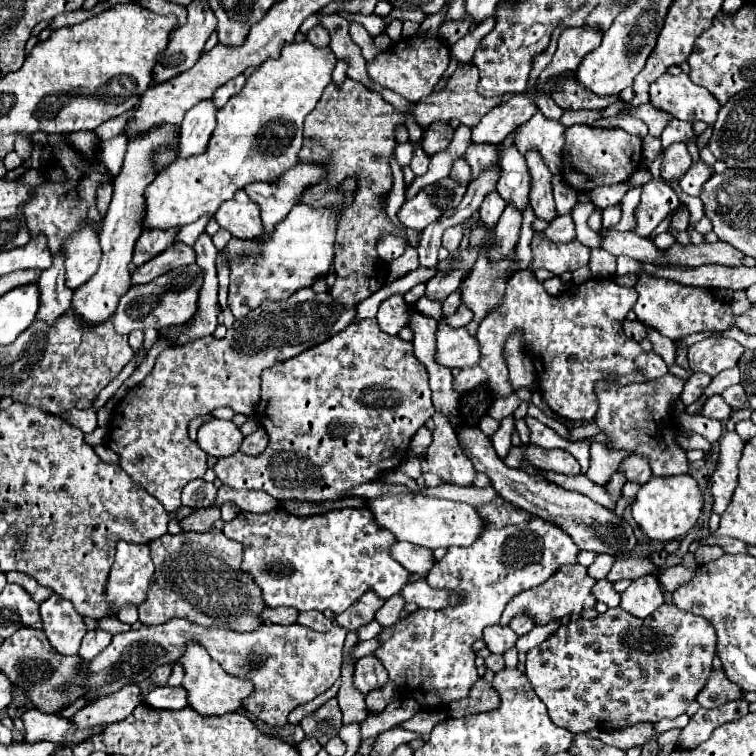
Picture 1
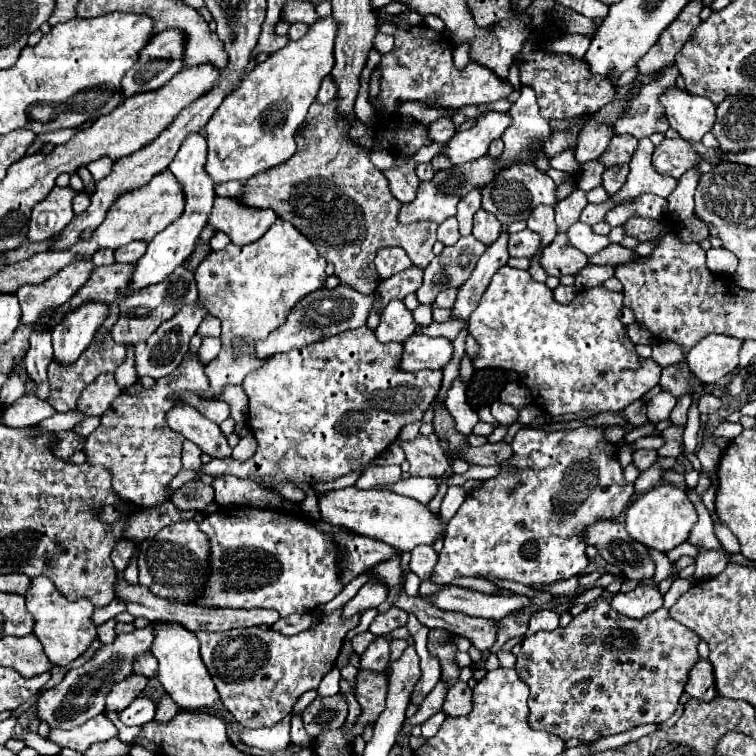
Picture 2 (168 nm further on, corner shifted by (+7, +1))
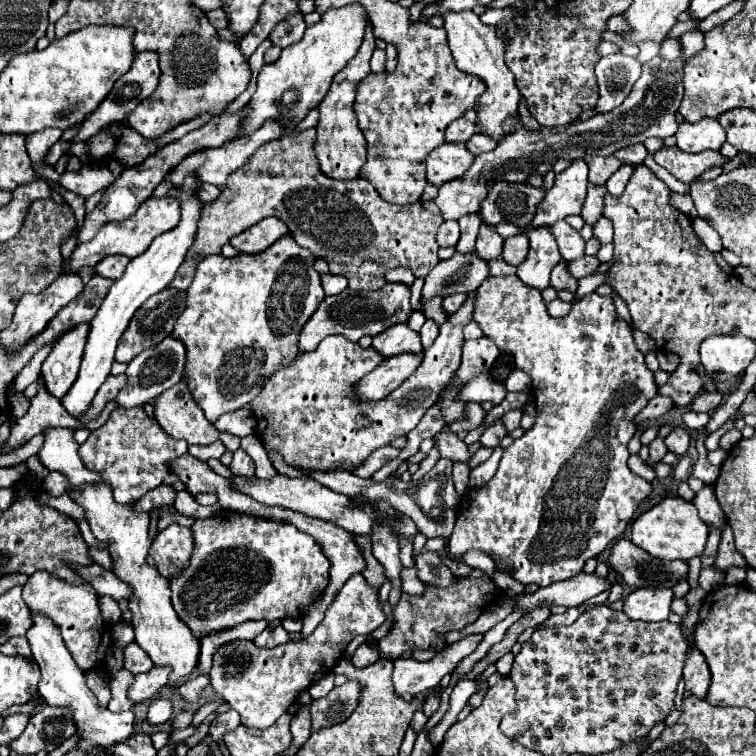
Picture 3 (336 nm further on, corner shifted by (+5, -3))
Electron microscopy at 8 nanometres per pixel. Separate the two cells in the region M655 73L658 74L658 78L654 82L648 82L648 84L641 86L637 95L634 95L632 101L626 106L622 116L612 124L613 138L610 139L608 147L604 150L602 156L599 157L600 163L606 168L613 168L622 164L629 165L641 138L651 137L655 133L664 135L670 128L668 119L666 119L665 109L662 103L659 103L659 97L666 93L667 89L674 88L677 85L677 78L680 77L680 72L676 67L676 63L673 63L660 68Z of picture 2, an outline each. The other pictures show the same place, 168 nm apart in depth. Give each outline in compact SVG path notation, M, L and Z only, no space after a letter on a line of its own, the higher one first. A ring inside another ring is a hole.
M673 63L655 73L658 78L641 86L622 116L612 124L613 136L630 135L640 141L641 138L651 137L655 133L664 135L670 128L659 97L666 93L667 89L677 85L680 72L676 63Z
M630 135L613 136L606 150L599 157L599 161L606 168L622 164L629 165L638 143L638 139Z

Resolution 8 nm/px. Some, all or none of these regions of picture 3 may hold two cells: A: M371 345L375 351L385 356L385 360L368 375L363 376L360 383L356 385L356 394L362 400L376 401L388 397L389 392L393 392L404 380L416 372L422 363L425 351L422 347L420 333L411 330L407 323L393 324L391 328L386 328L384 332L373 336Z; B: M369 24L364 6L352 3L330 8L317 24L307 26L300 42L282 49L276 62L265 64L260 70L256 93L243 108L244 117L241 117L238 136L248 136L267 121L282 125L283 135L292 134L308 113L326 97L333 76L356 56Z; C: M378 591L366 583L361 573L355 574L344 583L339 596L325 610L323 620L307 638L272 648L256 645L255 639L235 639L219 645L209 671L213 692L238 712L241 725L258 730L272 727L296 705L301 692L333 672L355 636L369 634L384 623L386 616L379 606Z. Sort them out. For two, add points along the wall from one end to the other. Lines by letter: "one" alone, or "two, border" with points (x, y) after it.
A: two, border (423, 351), (404, 351), (385, 358)
B: one
C: one

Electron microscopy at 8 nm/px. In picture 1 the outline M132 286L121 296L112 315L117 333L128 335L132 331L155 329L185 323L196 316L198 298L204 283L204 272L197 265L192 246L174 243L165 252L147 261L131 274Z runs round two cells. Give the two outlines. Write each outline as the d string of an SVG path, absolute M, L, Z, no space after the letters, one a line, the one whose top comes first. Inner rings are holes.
M174 243L165 252L147 261L131 274L132 285L145 284L156 280L156 277L164 275L175 268L196 263L196 254L192 246Z
M196 263L175 268L156 277L149 283L132 285L121 296L117 309L112 315L117 333L128 335L132 331L155 329L161 331L166 326L185 323L196 316L198 298L204 283L204 272Z

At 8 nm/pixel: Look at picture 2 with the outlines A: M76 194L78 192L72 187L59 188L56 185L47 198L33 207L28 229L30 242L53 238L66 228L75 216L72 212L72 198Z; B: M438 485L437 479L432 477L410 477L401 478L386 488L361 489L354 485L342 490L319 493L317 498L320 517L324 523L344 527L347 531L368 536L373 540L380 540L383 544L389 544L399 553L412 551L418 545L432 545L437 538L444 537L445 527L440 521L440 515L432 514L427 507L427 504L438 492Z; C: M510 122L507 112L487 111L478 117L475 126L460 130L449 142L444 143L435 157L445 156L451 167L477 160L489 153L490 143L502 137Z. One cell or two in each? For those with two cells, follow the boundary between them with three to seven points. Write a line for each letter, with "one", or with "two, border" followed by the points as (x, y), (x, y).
A: one
B: two, border (386, 488), (401, 495), (412, 497), (426, 505)
C: one

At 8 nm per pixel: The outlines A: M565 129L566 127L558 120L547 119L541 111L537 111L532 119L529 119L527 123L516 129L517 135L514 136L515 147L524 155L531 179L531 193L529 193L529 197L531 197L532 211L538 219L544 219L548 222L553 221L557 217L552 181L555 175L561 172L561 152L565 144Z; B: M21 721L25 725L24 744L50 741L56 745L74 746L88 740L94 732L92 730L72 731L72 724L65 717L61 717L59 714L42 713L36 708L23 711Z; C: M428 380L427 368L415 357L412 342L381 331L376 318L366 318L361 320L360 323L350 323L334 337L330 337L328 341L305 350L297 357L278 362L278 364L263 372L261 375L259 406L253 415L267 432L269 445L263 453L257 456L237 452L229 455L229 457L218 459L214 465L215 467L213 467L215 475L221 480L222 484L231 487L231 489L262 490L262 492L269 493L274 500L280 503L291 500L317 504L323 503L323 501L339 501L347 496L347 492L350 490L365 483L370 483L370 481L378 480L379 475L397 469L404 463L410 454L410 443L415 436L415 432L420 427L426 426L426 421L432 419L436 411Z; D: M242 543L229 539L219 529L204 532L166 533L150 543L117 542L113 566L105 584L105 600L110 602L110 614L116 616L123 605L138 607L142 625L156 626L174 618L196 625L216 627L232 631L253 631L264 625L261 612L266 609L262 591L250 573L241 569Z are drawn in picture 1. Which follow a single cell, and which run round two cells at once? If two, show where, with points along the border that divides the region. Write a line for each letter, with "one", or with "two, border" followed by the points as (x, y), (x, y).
A: two, border (524, 156), (530, 148), (535, 149), (554, 175)
B: one
C: one
D: two, border (148, 543), (150, 559), (155, 567), (155, 575), (146, 597), (138, 608)

